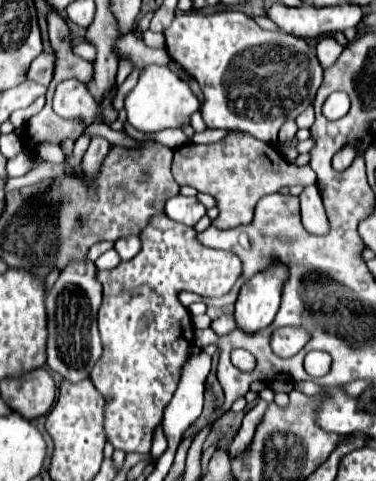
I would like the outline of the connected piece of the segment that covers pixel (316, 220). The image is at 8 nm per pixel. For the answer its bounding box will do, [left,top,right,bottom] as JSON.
[300,185,330,235]

